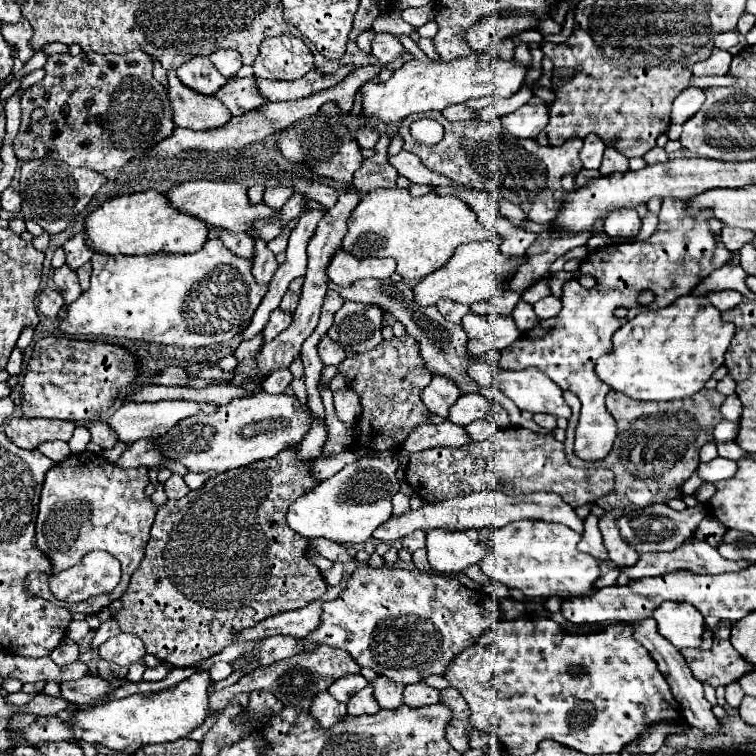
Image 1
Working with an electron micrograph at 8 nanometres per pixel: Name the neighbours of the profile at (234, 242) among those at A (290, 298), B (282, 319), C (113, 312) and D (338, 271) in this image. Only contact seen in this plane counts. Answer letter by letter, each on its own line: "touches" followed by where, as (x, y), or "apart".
A: apart
B: apart
C: touches (232, 251)
D: apart

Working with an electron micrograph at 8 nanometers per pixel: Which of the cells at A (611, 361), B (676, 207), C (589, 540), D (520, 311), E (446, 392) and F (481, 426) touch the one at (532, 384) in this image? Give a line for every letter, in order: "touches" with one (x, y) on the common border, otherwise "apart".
A: apart
B: touches (534, 368)
C: apart
D: apart
E: apart
F: apart

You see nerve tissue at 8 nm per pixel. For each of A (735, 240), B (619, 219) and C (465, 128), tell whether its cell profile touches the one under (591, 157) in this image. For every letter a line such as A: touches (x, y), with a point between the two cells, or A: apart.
A: apart
B: apart
C: touches (578, 154)

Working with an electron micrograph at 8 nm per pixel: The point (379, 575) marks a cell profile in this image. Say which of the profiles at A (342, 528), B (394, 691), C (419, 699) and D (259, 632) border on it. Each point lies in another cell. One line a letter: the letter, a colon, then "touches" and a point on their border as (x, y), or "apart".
A: apart
B: touches (392, 679)
C: touches (414, 683)
D: touches (321, 612)

